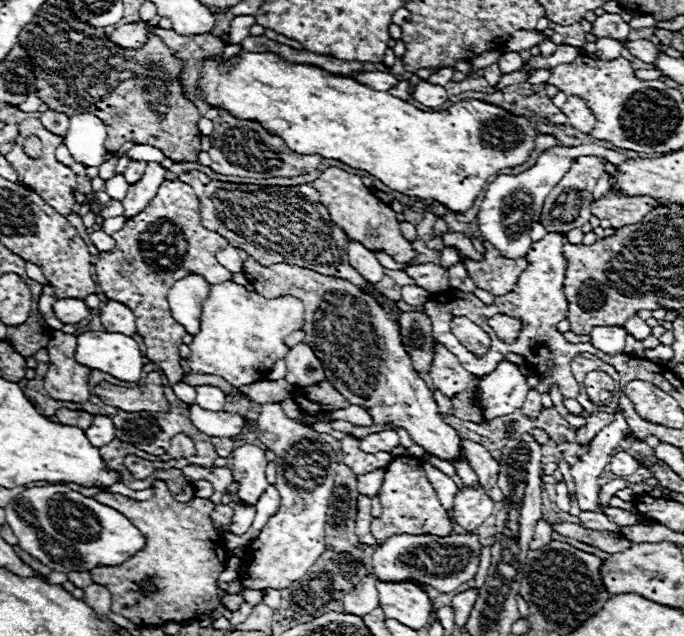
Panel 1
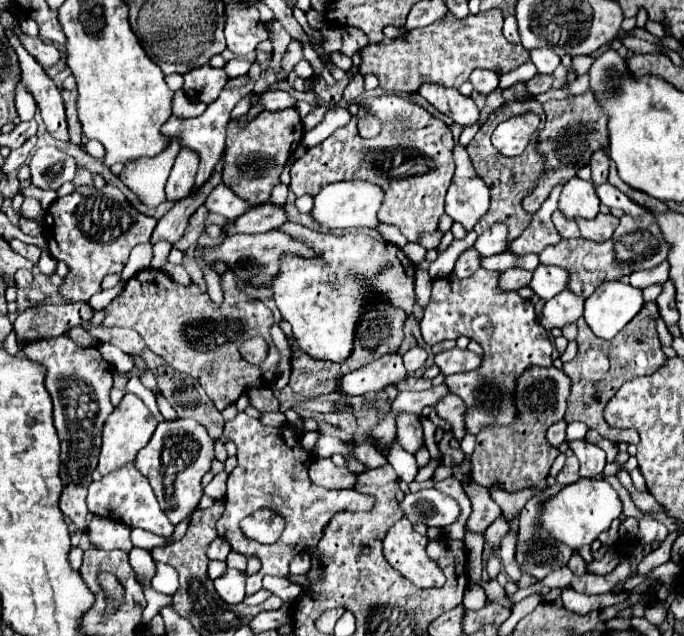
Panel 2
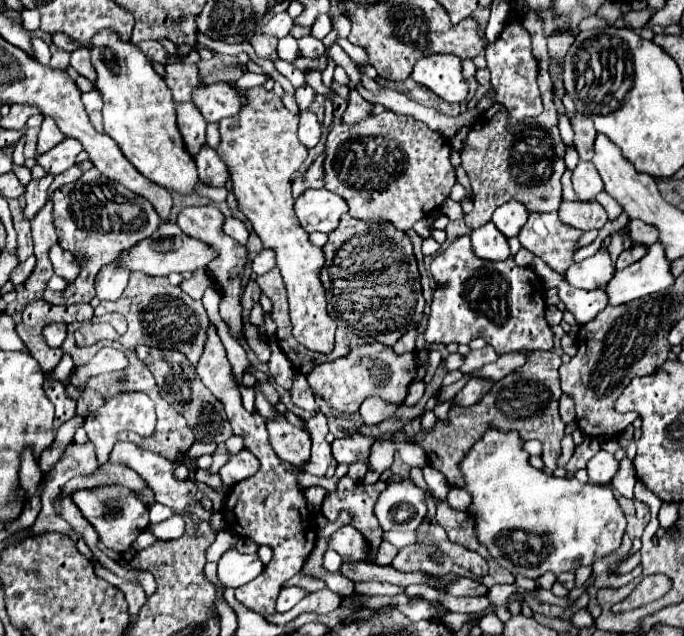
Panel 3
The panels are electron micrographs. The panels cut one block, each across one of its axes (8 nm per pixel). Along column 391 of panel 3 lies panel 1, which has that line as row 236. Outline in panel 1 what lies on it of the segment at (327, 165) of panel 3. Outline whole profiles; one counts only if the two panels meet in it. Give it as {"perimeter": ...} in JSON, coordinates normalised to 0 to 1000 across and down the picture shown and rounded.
{"perimeter":[[[240,283],[211,333],[184,346],[181,358],[164,368],[170,387],[146,396],[140,412],[143,450],[158,472],[175,472],[193,484],[199,497],[199,522],[211,531],[213,563],[237,579],[249,607],[269,597],[260,544],[272,525],[249,491],[246,456],[278,428],[295,431],[307,447],[339,437],[339,428],[319,415],[316,393],[327,390],[333,377],[319,365],[307,365],[292,352],[289,311],[284,299],[263,283]]]}

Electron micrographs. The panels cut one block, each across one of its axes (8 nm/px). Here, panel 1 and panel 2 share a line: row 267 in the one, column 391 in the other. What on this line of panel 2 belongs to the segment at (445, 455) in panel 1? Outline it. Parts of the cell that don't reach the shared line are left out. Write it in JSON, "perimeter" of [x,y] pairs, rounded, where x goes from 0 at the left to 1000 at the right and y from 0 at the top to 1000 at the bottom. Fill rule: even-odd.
{"perimeter":[[[418,349],[418,352],[412,352],[412,355],[409,355],[409,365],[415,365],[415,368],[424,368],[424,371],[427,371],[430,377],[436,377],[436,381],[442,381],[444,387],[450,387],[450,390],[453,390],[453,393],[459,393],[459,399],[462,399],[459,406],[442,406],[442,403],[433,403],[433,399],[424,399],[424,396],[418,396],[418,399],[412,399],[412,406],[409,406],[409,421],[406,421],[406,431],[404,431],[401,437],[398,437],[398,456],[401,456],[401,472],[404,472],[404,481],[406,481],[406,487],[412,491],[412,500],[415,500],[418,506],[424,506],[424,509],[427,509],[427,522],[430,522],[430,531],[433,531],[433,538],[436,538],[436,544],[439,544],[439,550],[444,550],[447,557],[453,557],[453,560],[459,560],[459,563],[471,563],[471,566],[485,566],[485,569],[497,569],[497,566],[506,566],[506,560],[512,560],[512,553],[515,553],[515,531],[518,531],[518,509],[523,506],[523,497],[526,497],[526,491],[529,491],[529,481],[532,481],[532,478],[535,478],[535,475],[538,475],[538,472],[544,469],[544,459],[547,459],[547,456],[550,456],[550,459],[558,459],[558,462],[564,462],[564,465],[567,465],[567,469],[570,469],[570,472],[576,475],[576,481],[585,481],[585,484],[588,484],[588,487],[591,487],[591,491],[594,491],[596,497],[602,494],[602,481],[605,481],[605,475],[608,475],[608,462],[605,462],[605,428],[608,428],[608,418],[605,418],[605,415],[602,415],[602,412],[599,412],[599,409],[594,406],[594,399],[591,399],[591,396],[588,396],[588,393],[582,390],[582,387],[576,387],[576,384],[570,384],[570,381],[564,381],[564,377],[558,377],[556,371],[547,371],[547,368],[532,368],[532,365],[526,365],[526,368],[506,368],[506,371],[491,371],[491,368],[485,368],[485,365],[480,365],[480,368],[471,368],[471,365],[459,365],[459,362],[453,362],[453,358],[447,358],[447,355],[442,355],[442,352],[430,352],[430,349]],[[567,412],[573,415],[573,421],[570,421],[570,425],[564,425],[561,431],[553,431],[553,421],[558,421],[558,418],[561,418],[561,415],[567,415]],[[515,421],[518,421],[518,431],[526,431],[526,428],[529,428],[529,431],[541,431],[541,456],[544,456],[544,459],[535,459],[535,453],[526,453],[526,443],[520,443],[520,434],[509,434],[509,431],[506,431],[506,425],[515,425]]]}

